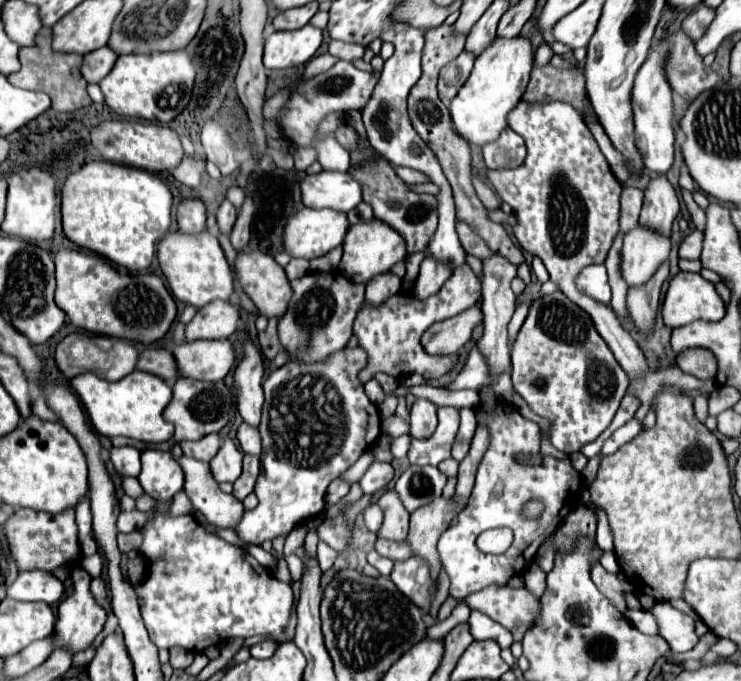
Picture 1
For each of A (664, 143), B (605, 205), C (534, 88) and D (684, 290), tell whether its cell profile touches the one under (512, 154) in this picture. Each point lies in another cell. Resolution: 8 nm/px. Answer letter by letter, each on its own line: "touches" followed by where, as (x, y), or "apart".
A: apart
B: touches (526, 152)
C: apart
D: apart

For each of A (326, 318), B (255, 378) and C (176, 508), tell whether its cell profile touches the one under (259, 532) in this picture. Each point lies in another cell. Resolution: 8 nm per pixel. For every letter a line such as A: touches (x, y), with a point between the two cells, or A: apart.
A: touches (317, 362)
B: touches (263, 401)
C: apart

